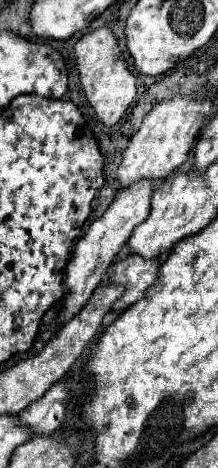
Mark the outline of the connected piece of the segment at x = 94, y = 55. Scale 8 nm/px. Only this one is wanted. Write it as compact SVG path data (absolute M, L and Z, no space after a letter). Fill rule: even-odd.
M97 28L83 34L75 44L75 58L77 58L81 88L89 104L93 106L95 114L105 126L117 124L137 94L137 80L135 74L129 70L127 60L121 54L115 34L109 28Z

